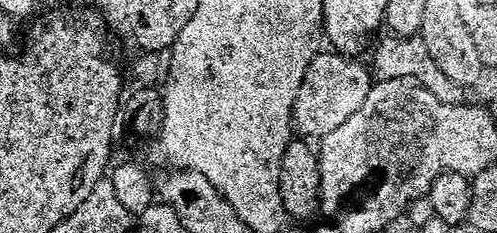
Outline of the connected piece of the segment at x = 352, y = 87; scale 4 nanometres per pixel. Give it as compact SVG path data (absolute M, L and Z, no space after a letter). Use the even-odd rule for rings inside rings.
M333 49L319 50L318 54L312 57L296 95L292 116L293 124L297 130L299 127L303 131L299 131L303 136L321 137L331 133L348 117L352 117L352 113L360 109L360 105L367 103L366 98L372 86L372 71L360 60L361 58L344 55Z

